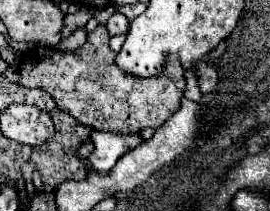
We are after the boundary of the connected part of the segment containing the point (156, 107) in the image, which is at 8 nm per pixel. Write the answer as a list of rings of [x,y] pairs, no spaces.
[[[98,24],[98,28],[94,32],[88,32],[88,38],[84,42],[84,46],[80,50],[74,52],[60,52],[56,48],[32,48],[28,50],[22,58],[20,58],[20,84],[26,88],[42,88],[44,92],[48,92],[60,110],[68,112],[70,116],[74,116],[78,122],[82,122],[84,126],[90,126],[94,130],[102,130],[102,132],[114,132],[114,134],[136,134],[142,128],[158,128],[162,126],[178,108],[180,108],[180,100],[184,96],[184,68],[180,66],[180,62],[176,62],[176,58],[168,58],[168,70],[164,70],[164,74],[160,78],[132,78],[130,74],[124,74],[116,64],[114,64],[114,52],[108,46],[110,34],[106,30],[106,26]]]

